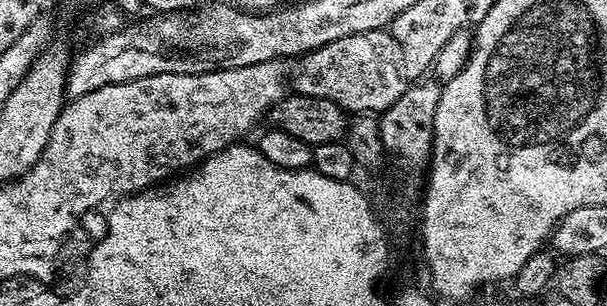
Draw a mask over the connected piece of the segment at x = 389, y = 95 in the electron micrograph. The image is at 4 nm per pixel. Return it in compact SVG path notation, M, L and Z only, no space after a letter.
M388 29L343 36L343 40L335 40L331 44L320 46L318 50L312 50L311 53L304 55L303 62L305 62L305 67L297 74L296 93L331 100L353 116L380 115L382 110L391 108L391 104L399 100L399 96L407 85L405 71L401 68L403 52Z

